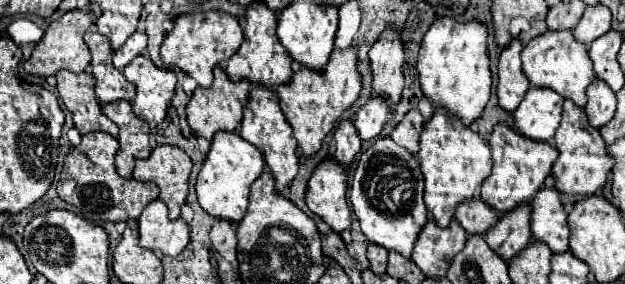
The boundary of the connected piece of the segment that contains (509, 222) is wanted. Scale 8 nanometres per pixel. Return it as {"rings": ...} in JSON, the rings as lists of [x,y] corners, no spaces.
{"rings":[[[523,203],[523,207],[501,215],[495,227],[487,231],[485,241],[505,261],[515,257],[531,241],[531,203]]]}

